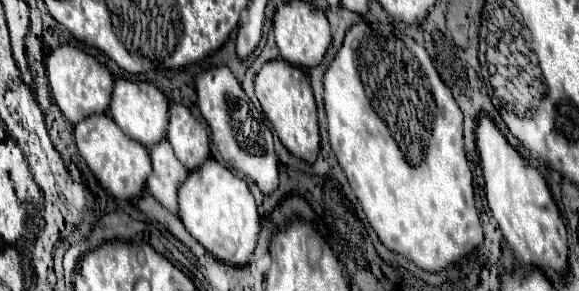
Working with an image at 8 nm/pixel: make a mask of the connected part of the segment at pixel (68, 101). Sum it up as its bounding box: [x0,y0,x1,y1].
[45,45,113,125]

